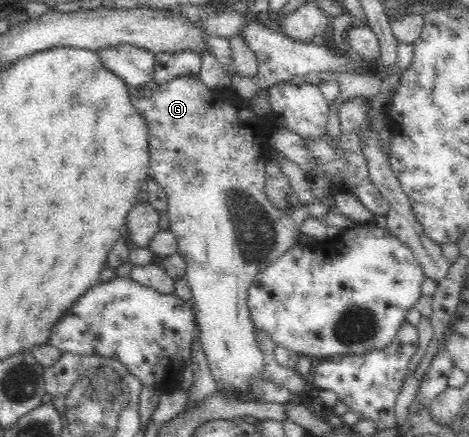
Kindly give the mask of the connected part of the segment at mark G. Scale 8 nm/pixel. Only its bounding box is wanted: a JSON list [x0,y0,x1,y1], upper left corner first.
[128,73,331,399]

